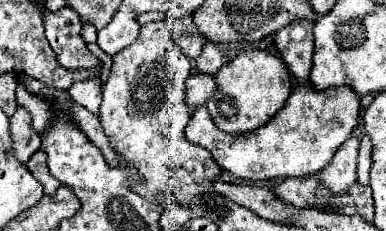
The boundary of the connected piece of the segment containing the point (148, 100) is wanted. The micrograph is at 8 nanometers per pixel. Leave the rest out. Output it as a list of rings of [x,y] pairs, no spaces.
[[[166,21],[148,23],[140,29],[138,39],[124,47],[120,53],[112,57],[112,71],[102,87],[102,105],[98,111],[100,125],[110,139],[112,149],[120,155],[122,167],[136,169],[140,175],[140,183],[132,185],[138,195],[162,203],[164,195],[170,195],[174,203],[180,203],[188,209],[198,209],[202,215],[220,215],[222,207],[214,201],[218,193],[214,191],[214,183],[220,181],[220,167],[210,157],[210,151],[198,145],[192,145],[186,139],[186,125],[192,117],[190,107],[186,105],[186,79],[192,71],[186,55],[174,45]]]

